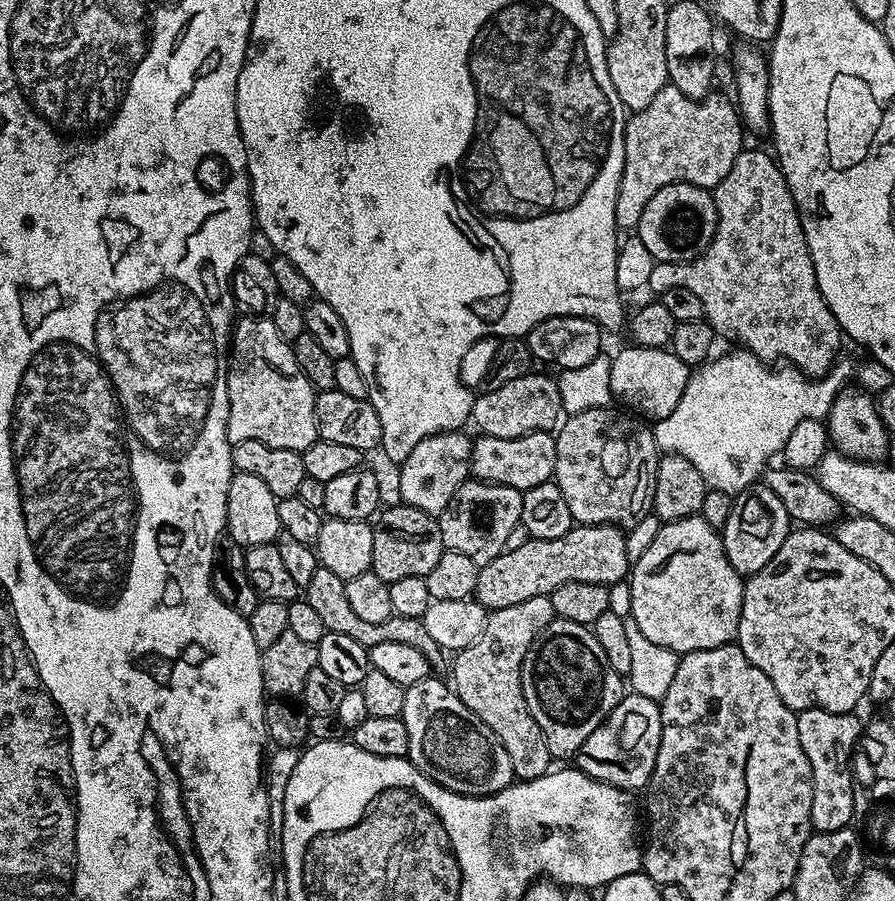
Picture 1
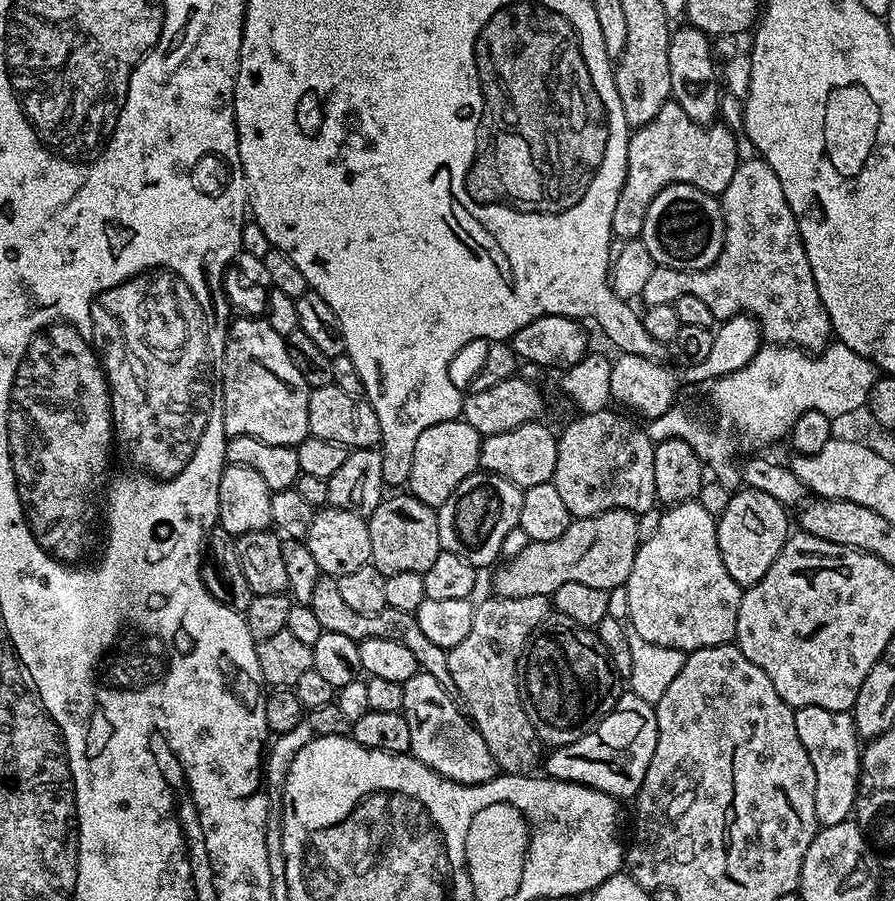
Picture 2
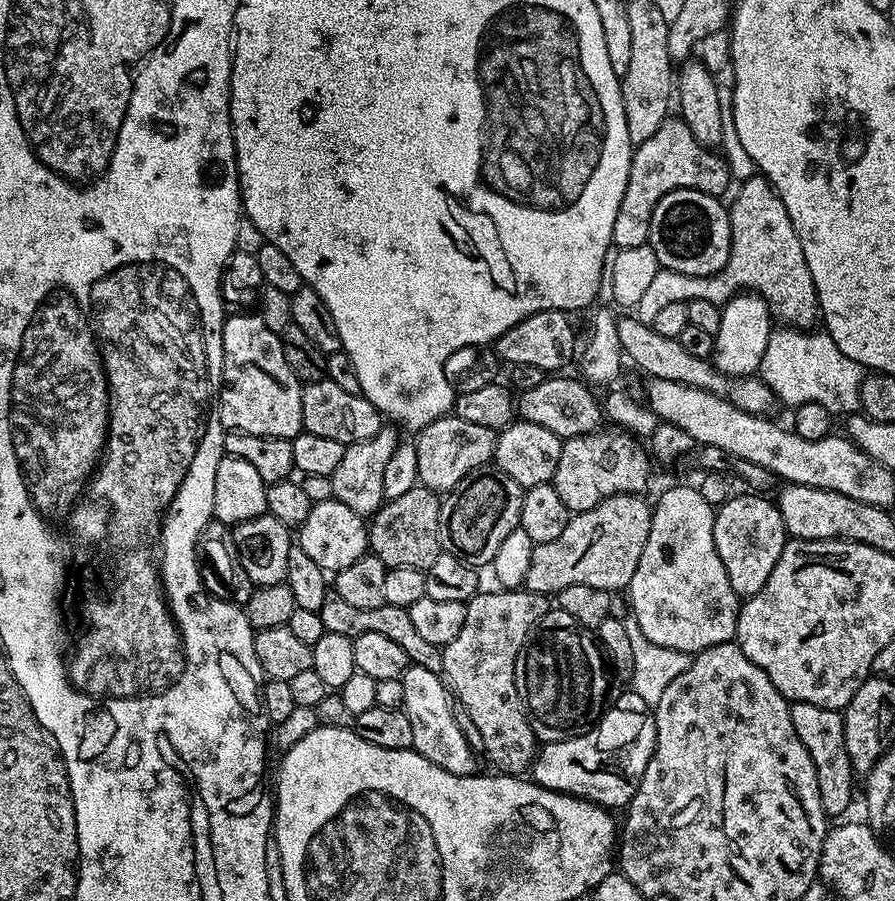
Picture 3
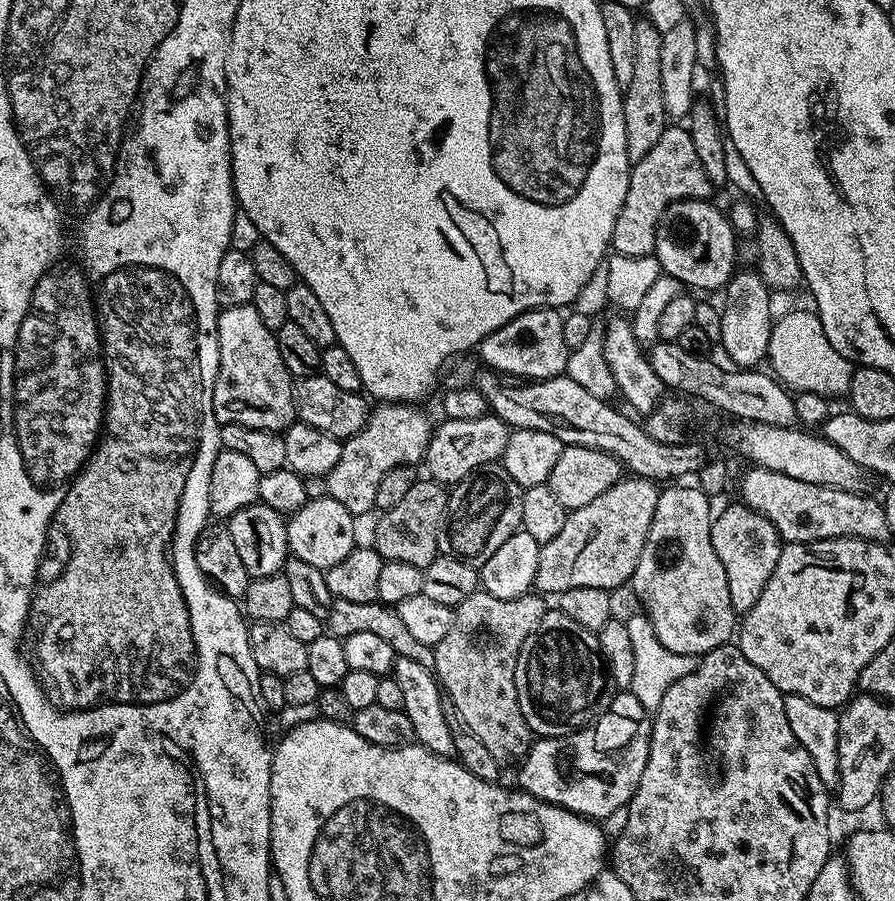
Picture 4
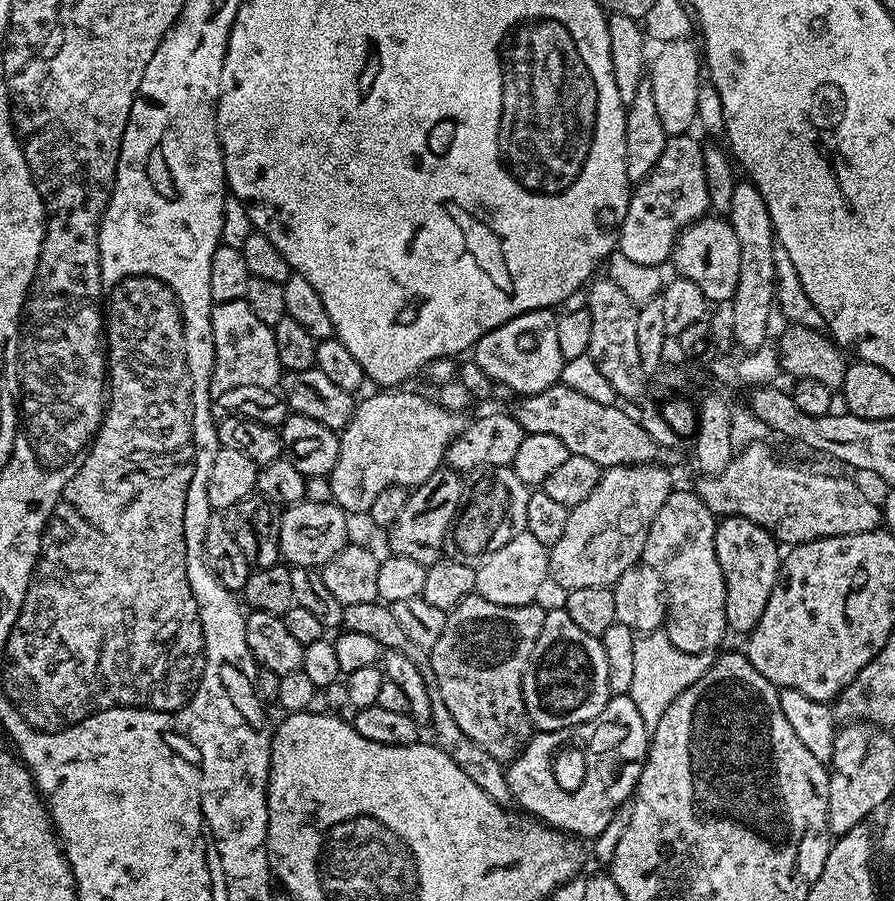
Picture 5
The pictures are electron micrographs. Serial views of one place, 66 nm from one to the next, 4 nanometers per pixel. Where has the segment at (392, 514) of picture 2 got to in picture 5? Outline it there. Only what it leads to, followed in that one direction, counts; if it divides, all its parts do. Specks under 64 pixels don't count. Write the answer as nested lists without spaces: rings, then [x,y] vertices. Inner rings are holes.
[[[442,466],[426,482],[417,484],[408,494],[406,506],[402,506],[402,514],[394,518],[391,528],[387,529],[387,551],[394,556],[411,558],[414,562],[422,562],[425,566],[437,564],[445,559],[448,543],[448,530],[452,519],[456,516],[456,507],[460,505],[460,496],[464,493],[465,481],[455,468]]]

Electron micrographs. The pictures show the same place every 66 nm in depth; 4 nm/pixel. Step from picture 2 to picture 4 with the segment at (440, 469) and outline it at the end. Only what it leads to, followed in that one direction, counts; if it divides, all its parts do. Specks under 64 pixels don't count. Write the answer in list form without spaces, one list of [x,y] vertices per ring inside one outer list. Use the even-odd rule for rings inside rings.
[[[485,414],[482,418],[445,419],[443,423],[437,423],[433,427],[423,458],[423,463],[428,464],[427,475],[438,483],[455,486],[465,480],[475,468],[483,468],[503,457],[510,429],[493,414]]]

